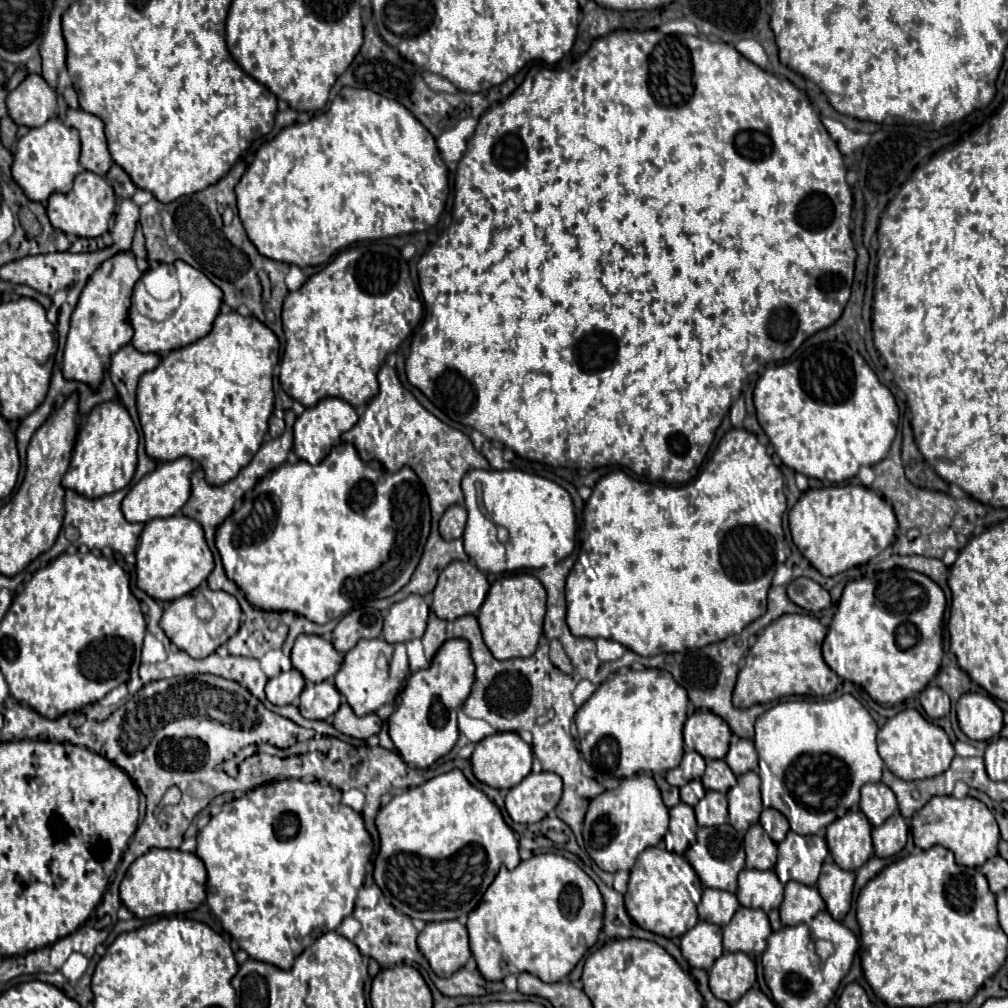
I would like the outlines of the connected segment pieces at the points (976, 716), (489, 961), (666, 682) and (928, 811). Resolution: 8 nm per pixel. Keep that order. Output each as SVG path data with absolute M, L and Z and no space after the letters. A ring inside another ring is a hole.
M962 694L956 714L960 730L970 740L990 740L1002 730L1002 710L984 694Z
M538 854L520 862L514 870L508 870L508 868L502 866L498 872L498 876L494 878L494 882L490 884L490 888L486 890L486 894L482 896L482 902L478 904L478 908L474 908L470 914L468 914L468 922L466 922L466 928L468 928L468 938L470 938L470 950L472 950L472 956L480 968L480 974L486 978L486 980L504 980L508 974L522 974L522 972L532 972L534 976L540 976L540 980L544 982L560 982L564 976L568 976L572 972L572 968L578 964L578 960L586 954L588 948L592 948L598 940L598 934L602 930L602 918L604 918L604 900L602 900L602 894L596 886L596 882L578 866L574 864L572 860L560 856L560 854Z
M646 668L642 672L628 670L626 674L614 674L576 712L580 752L596 774L616 780L638 772L658 774L672 770L684 754L682 726L686 708L688 694L670 672Z
M934 796L924 808L920 808L910 822L910 832L914 838L914 844L918 848L932 848L932 846L944 846L954 852L956 864L978 868L988 858L998 854L998 842L1000 832L998 824L994 820L992 810L976 798L954 798L954 796Z

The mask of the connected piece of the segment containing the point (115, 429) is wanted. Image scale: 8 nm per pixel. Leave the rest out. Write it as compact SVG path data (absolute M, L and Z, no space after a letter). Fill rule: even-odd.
M102 402L94 406L86 422L80 426L72 462L62 480L62 486L72 488L74 492L80 492L88 498L106 496L108 492L126 488L136 470L136 448L138 432L126 408L120 402Z

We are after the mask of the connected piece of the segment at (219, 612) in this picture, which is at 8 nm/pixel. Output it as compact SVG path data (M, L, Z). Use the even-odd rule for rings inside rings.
M204 582L196 589L196 600L194 600L194 594L186 594L186 596L182 596L182 598L172 600L172 602L168 604L168 608L164 608L160 626L162 626L162 630L166 632L166 636L168 636L180 650L188 652L192 658L204 658L204 656L210 656L210 654L212 654L218 646L222 646L232 634L238 632L240 616L242 616L242 610L240 610L240 604L236 602L234 596L230 596L228 592L214 592L214 590L210 590L207 583ZM198 595L202 595L212 606L213 610L216 610L216 616L214 616L210 622L202 622L202 620L198 618L197 613L194 612Z

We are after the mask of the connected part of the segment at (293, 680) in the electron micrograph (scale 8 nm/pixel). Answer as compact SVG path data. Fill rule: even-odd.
M298 670L282 672L276 678L270 678L266 684L266 698L276 706L294 704L304 688L304 676Z

